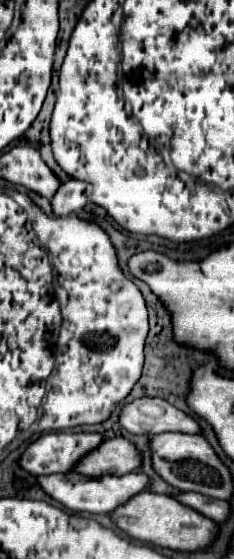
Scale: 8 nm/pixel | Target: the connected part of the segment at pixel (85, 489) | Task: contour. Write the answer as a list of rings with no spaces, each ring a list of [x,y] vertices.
[[[55,473],[39,477],[39,485],[57,499],[63,507],[71,511],[89,511],[89,513],[111,513],[117,507],[125,505],[131,497],[147,491],[151,487],[151,479],[145,473],[127,473],[127,475],[103,475],[103,477],[87,477],[81,473]]]

